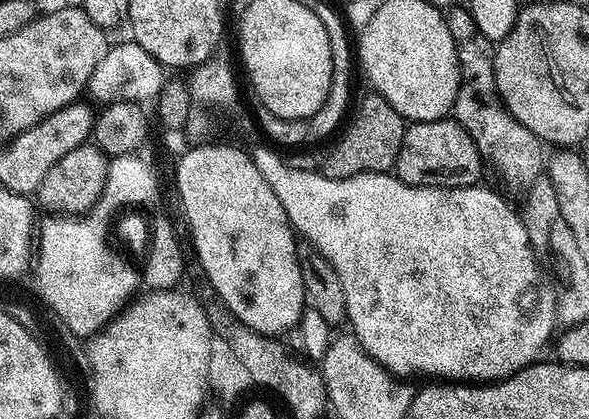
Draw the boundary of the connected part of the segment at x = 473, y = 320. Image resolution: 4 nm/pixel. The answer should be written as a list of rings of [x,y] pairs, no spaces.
[[[252,149],[250,155],[257,164],[261,176],[265,176],[265,184],[269,184],[269,188],[273,188],[273,196],[277,196],[277,200],[281,200],[281,208],[285,208],[287,218],[291,221],[291,229],[302,239],[313,243],[317,252],[321,252],[321,256],[325,256],[325,260],[329,260],[333,264],[333,268],[337,268],[337,276],[341,276],[341,288],[345,288],[350,333],[360,342],[360,346],[369,356],[375,358],[392,375],[432,374],[430,377],[435,380],[464,380],[469,384],[486,384],[500,382],[502,378],[513,376],[544,357],[543,349],[546,346],[548,349],[549,343],[556,333],[557,290],[552,279],[550,278],[550,282],[543,275],[543,270],[539,267],[538,260],[535,259],[537,250],[533,245],[532,231],[517,210],[515,214],[514,208],[511,207],[514,205],[498,189],[490,190],[489,187],[483,186],[484,184],[410,186],[391,172],[331,178],[326,172],[319,171],[318,174],[315,170],[302,170],[299,166],[290,166],[289,163],[282,162],[277,155],[270,154],[267,150]]]

